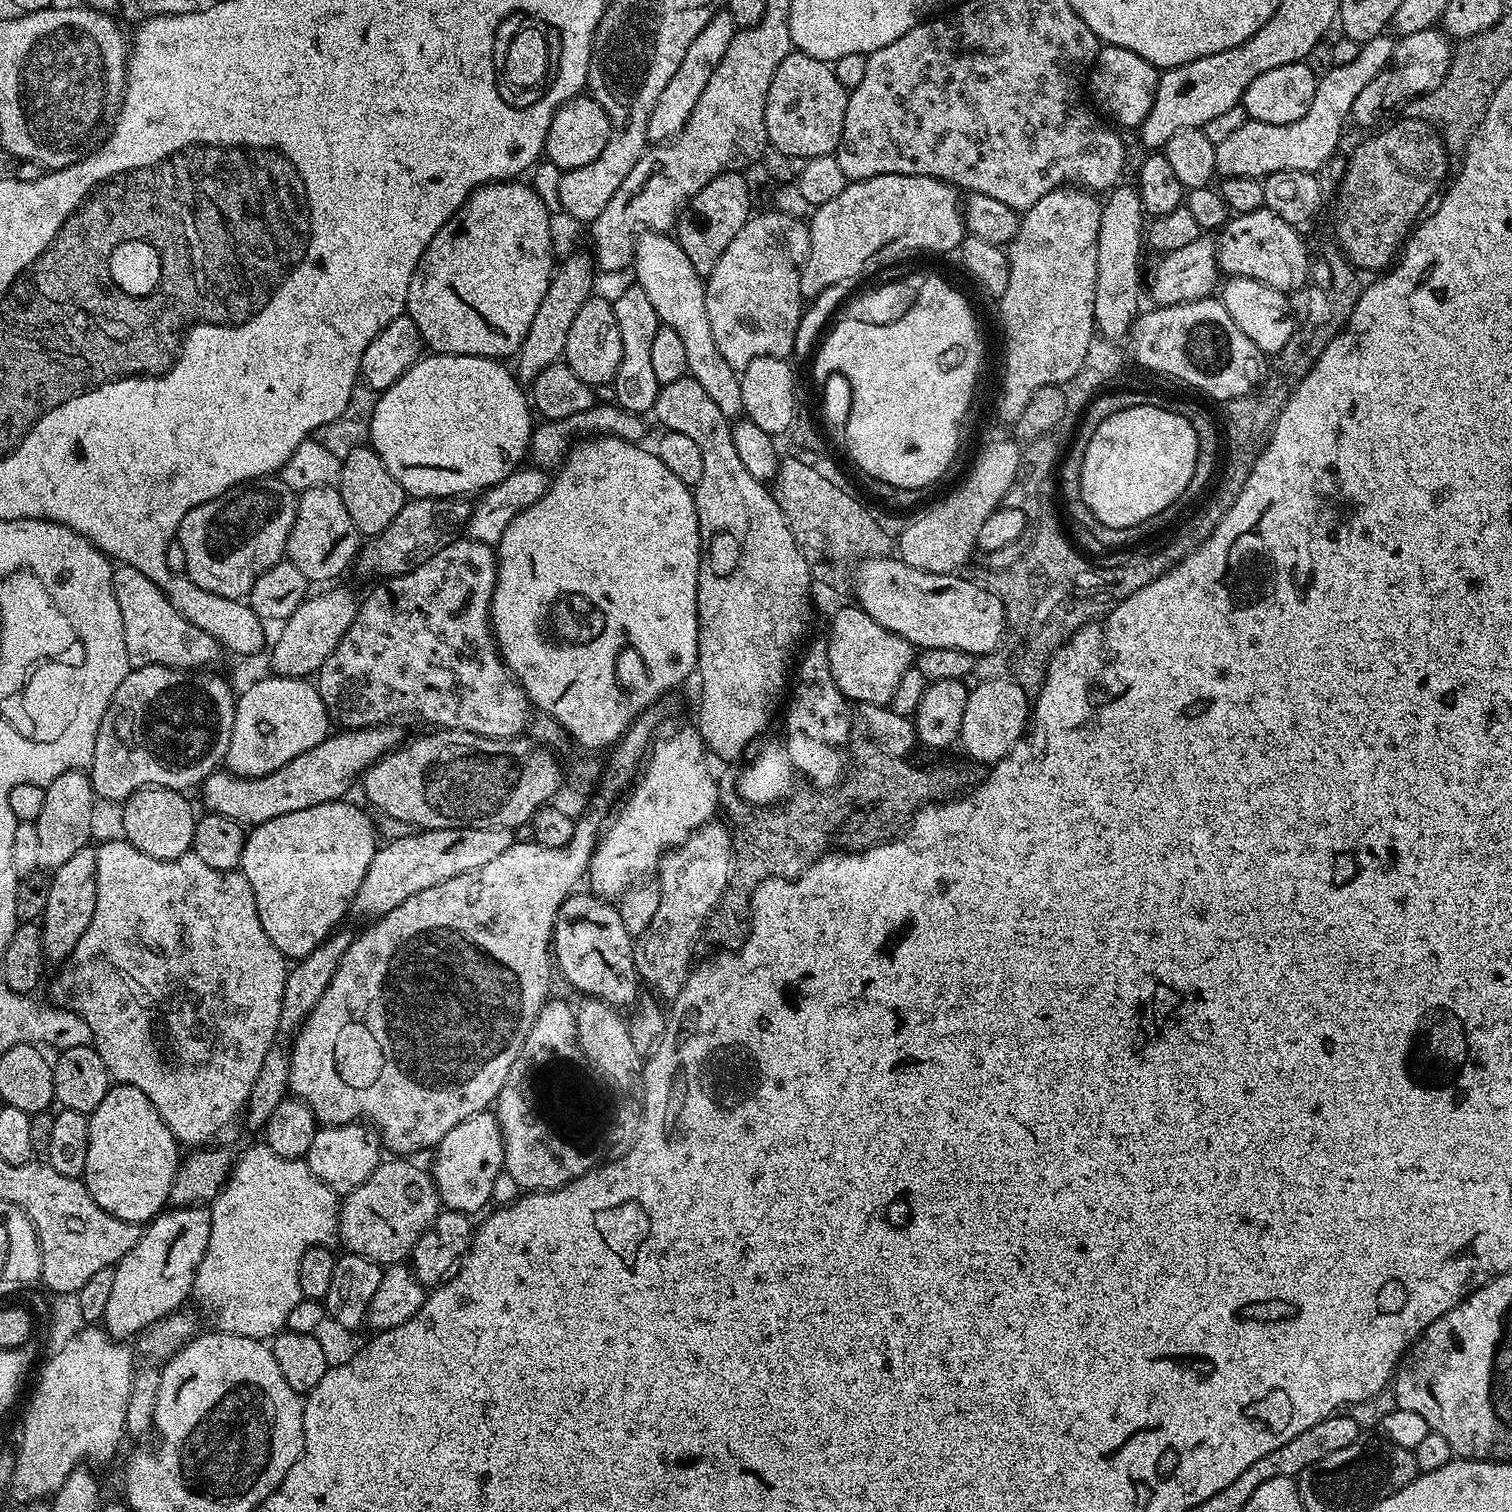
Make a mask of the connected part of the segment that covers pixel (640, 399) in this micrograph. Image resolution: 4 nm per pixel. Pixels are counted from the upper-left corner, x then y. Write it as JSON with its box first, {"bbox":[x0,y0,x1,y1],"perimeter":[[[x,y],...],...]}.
{"bbox":[612,286,662,414],"perimeter":[[[631,286],[620,297],[615,297],[612,309],[618,318],[618,331],[622,334],[622,362],[618,362],[618,374],[614,381],[616,388],[615,403],[627,412],[648,414],[656,407],[656,399],[661,384],[652,369],[650,346],[654,343],[654,334],[662,327],[658,314],[654,314],[654,305],[646,298],[646,290]]]}

